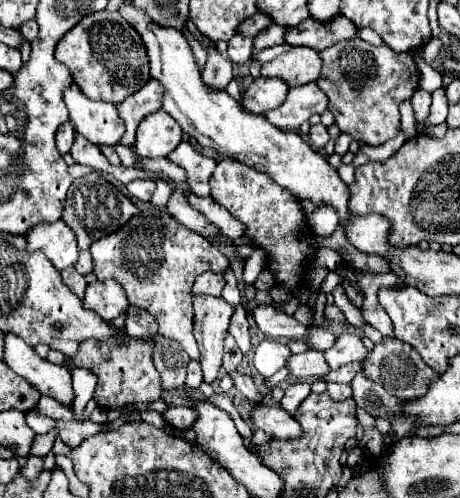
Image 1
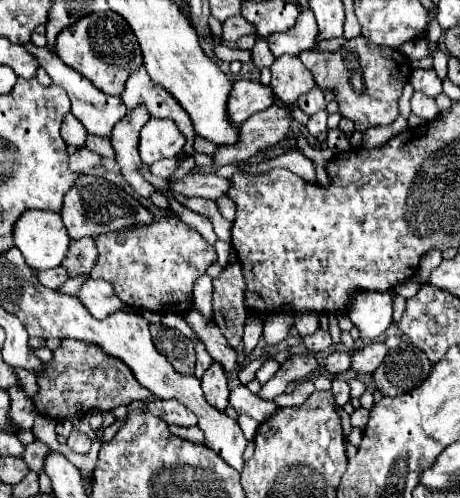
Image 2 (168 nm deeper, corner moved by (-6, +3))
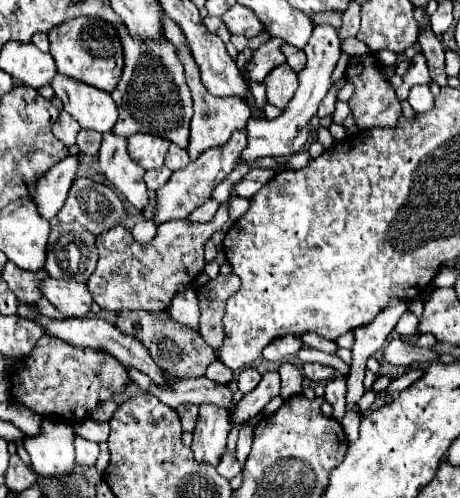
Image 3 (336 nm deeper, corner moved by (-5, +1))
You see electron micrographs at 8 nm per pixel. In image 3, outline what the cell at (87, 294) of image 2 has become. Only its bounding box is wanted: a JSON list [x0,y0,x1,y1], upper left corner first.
[41,277,93,317]

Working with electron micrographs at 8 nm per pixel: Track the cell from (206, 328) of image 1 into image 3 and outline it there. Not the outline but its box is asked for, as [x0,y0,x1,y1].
[193,405,231,467]

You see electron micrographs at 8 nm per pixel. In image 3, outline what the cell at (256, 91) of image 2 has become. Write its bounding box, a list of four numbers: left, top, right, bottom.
[177,45,251,161]

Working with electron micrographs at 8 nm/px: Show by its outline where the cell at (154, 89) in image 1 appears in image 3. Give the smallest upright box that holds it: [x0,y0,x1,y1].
[99,133,149,209]

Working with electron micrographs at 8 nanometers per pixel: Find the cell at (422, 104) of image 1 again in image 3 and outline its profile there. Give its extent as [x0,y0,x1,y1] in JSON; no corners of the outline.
[401,53,431,89]

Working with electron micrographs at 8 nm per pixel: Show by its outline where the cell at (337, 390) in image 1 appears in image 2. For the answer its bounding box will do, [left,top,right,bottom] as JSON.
[332,379,350,407]

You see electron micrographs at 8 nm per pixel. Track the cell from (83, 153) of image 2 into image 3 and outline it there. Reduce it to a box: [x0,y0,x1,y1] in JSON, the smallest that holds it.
[33,157,79,221]

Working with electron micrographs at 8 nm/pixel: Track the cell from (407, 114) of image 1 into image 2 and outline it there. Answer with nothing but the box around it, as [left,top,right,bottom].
[410,91,438,121]

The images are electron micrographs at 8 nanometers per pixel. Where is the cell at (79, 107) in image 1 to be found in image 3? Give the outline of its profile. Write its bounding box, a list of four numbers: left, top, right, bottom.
[51,73,117,133]

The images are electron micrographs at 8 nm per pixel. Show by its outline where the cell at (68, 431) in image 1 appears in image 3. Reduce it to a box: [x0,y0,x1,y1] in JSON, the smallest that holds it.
[75,437,99,465]

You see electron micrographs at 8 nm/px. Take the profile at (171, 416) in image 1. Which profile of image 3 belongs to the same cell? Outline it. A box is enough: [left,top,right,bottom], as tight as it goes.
[177,405,199,431]

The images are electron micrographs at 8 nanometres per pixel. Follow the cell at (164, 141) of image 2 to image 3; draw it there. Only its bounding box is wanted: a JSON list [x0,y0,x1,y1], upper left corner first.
[127,133,171,171]

